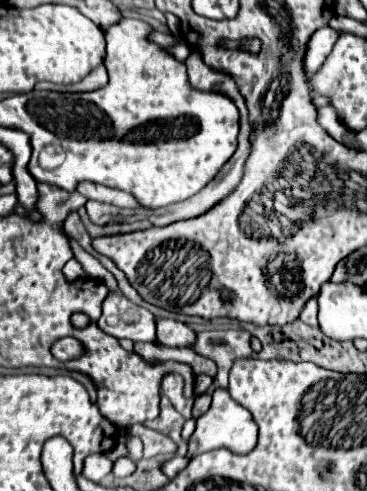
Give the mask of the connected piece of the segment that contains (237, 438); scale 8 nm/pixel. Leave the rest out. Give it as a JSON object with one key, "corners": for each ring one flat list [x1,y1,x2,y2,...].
{"corners":[[217,388,213,392,213,402,211,408,207,410,207,414,203,414,201,418,197,418,197,426,195,432,191,434,188,441,188,450,186,457,191,459,197,454,215,450,215,448,229,448,231,452,237,454,249,454,257,444,257,424,253,422,249,410,245,410,241,404,237,404,227,388]]}

